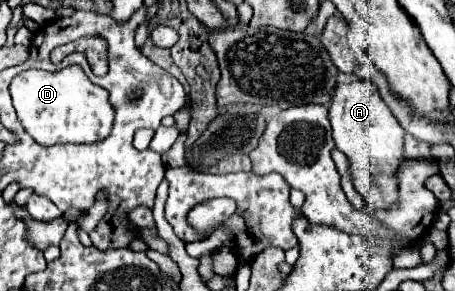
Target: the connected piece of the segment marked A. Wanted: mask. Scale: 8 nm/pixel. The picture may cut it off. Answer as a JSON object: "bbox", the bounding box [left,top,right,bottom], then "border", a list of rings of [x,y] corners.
{"bbox":[329,82,403,214],"border":[[[339,82],[333,96],[331,96],[331,108],[329,108],[329,120],[333,126],[333,140],[335,146],[349,158],[349,174],[353,180],[355,190],[365,200],[365,212],[371,214],[371,208],[391,208],[391,204],[397,200],[397,164],[403,162],[403,128],[387,108],[387,104],[381,100],[379,90],[371,82]]]}

